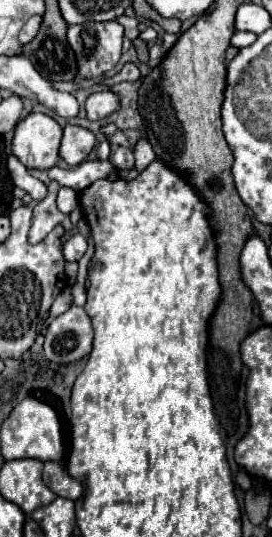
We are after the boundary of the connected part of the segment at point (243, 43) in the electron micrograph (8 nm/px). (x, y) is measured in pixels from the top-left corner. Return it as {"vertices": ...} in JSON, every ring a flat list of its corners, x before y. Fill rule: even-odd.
{"vertices":[[238,31,234,37,232,37,232,45,234,47,248,47,248,45,252,45,256,41,256,35,254,33,250,33,250,31]]}

